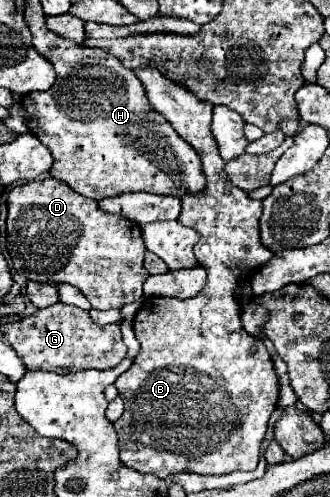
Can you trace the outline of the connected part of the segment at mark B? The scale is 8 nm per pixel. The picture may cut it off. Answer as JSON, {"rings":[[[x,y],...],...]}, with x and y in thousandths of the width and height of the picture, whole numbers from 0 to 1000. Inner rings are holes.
{"rings":[[[412,141],[412,153],[430,161],[436,177],[442,177],[442,189],[448,189],[448,201],[455,209],[497,233],[509,237],[509,245],[521,249],[521,258],[539,266],[545,278],[558,278],[606,314],[612,322],[612,346],[624,354],[624,374],[612,386],[600,390],[564,390],[552,398],[552,410],[558,410],[558,427],[545,431],[539,447],[558,451],[558,455],[576,455],[576,459],[594,459],[612,475],[606,475],[606,487],[594,491],[588,499],[588,511],[600,519],[600,531],[630,547],[630,567],[618,571],[618,579],[600,588],[600,596],[588,600],[570,600],[570,604],[527,604],[527,600],[442,600],[430,608],[430,620],[412,628],[406,636],[406,668],[412,668],[412,680],[418,688],[430,692],[418,716],[406,720],[400,736],[345,769],[345,777],[358,781],[364,797],[376,797],[376,813],[382,813],[382,825],[376,833],[345,849],[345,861],[358,869],[358,897],[364,897],[364,926],[376,938],[388,942],[406,942],[418,950],[455,950],[479,962],[509,962],[521,954],[539,954],[539,950],[594,950],[594,954],[655,954],[655,958],[673,958],[673,954],[697,954],[709,946],[776,946],[782,938],[782,922],[788,922],[788,893],[800,885],[800,869],[812,861],[812,845],[824,837],[824,829],[836,825],[836,809],[842,809],[842,765],[836,765],[836,748],[824,740],[824,724],[818,724],[818,712],[806,704],[806,696],[788,688],[788,696],[776,696],[776,684],[764,676],[752,676],[752,668],[739,668],[739,660],[727,660],[727,608],[715,604],[715,575],[739,567],[739,559],[752,559],[752,539],[776,539],[776,531],[806,531],[818,519],[824,519],[824,507],[788,487],[788,435],[794,435],[794,406],[788,402],[758,402],[752,390],[727,378],[715,378],[709,370],[697,370],[691,354],[679,350],[679,322],[667,318],[661,310],[661,294],[655,286],[642,282],[642,266],[636,266],[636,237],[642,237],[642,209],[618,209],[612,201],[594,201],[594,193],[582,193],[582,185],[545,177],[539,169],[521,169],[521,161],[497,157],[485,145],[473,141]],[[758,696],[776,696],[776,708],[758,712]]]}

